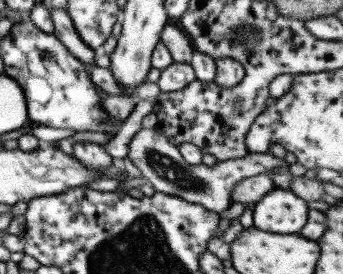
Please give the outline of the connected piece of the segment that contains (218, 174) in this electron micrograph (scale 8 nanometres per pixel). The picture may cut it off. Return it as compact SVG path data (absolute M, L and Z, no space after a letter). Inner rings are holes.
M140 126L132 138L128 141L127 157L132 162L133 167L140 171L141 176L149 182L149 190L162 192L166 195L179 197L188 203L201 205L204 209L218 214L233 203L230 197L232 186L246 177L252 177L266 173L268 169L274 167L284 167L286 161L284 158L274 157L268 153L252 153L218 161L212 167L203 163L198 165L188 165L180 155L178 148L174 147L161 133L154 128Z

